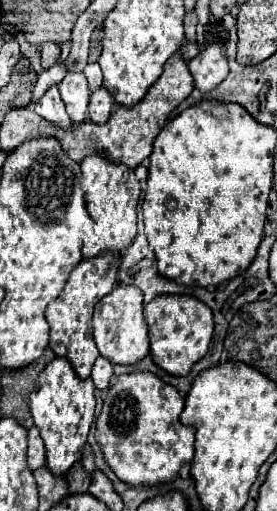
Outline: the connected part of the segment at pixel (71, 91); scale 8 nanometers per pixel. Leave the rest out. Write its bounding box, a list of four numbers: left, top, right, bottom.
[58,72,90,124]

